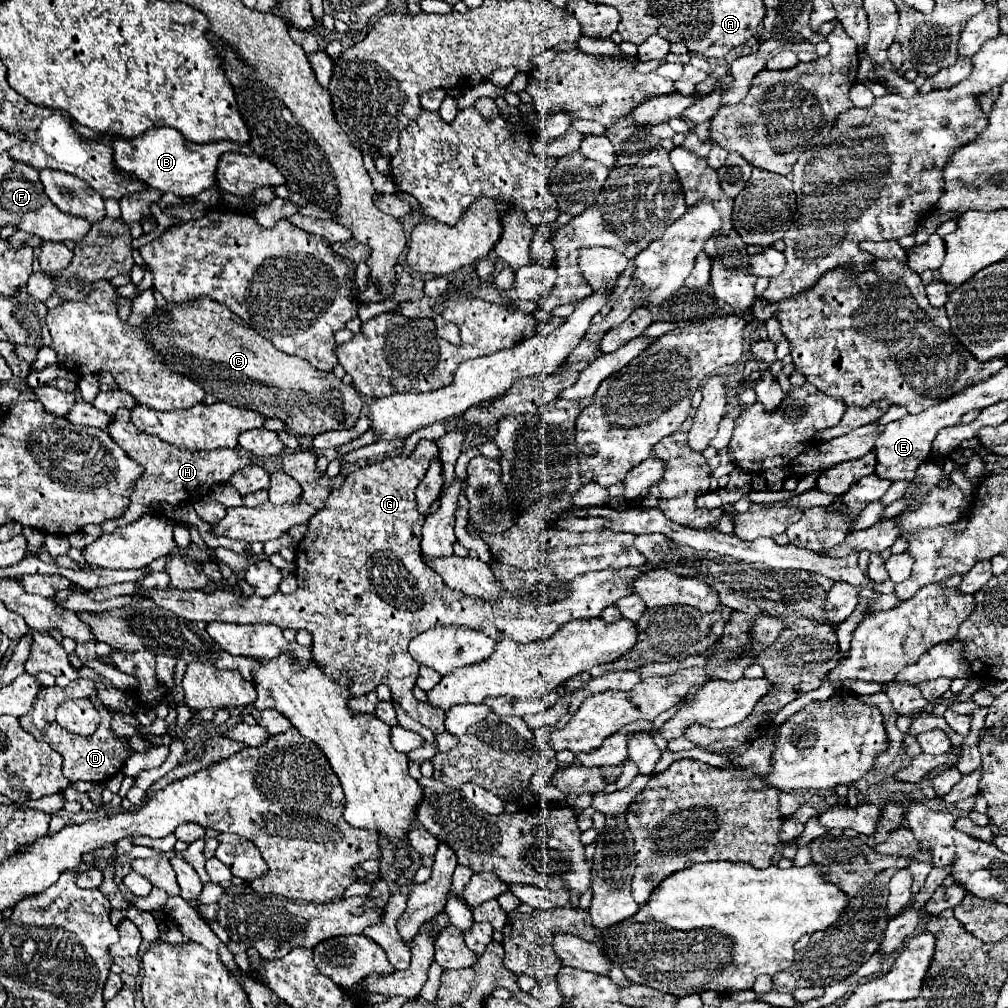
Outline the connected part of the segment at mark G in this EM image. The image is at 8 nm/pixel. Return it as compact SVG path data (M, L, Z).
M421 440L413 456L403 458L387 458L377 464L361 466L345 476L345 482L335 488L321 512L311 516L309 530L305 532L303 540L297 546L297 592L285 596L281 592L261 598L257 594L253 596L237 596L231 590L177 590L177 588L153 588L147 590L139 586L135 596L143 596L153 600L157 606L167 608L175 612L177 616L183 616L191 622L235 622L235 624L275 624L281 630L285 628L305 628L313 634L313 658L323 666L325 672L331 676L339 676L341 672L349 674L351 678L351 692L353 696L363 696L371 690L375 690L379 684L389 686L393 700L419 724L429 728L433 734L443 732L443 720L445 712L439 712L439 708L431 708L429 704L419 702L413 696L415 680L419 674L419 664L411 658L407 652L409 642L433 628L433 626L467 626L473 630L479 630L493 640L515 640L521 644L547 638L555 634L563 624L575 618L593 618L603 612L609 604L617 602L623 596L631 594L631 580L639 576L639 572L647 572L647 568L657 570L659 564L645 562L643 568L623 568L623 570L601 570L601 572L589 572L583 574L571 582L559 582L555 578L555 572L549 568L541 568L541 616L535 616L533 608L529 614L529 608L523 606L523 598L517 604L517 598L511 590L507 590L507 572L503 572L503 596L499 600L479 600L473 596L465 596L459 590L451 590L443 584L443 580L421 562L419 544L421 544L421 526L423 516L417 510L415 502L415 488L421 482L425 470L429 468L429 462L437 454L437 444L433 440Z

